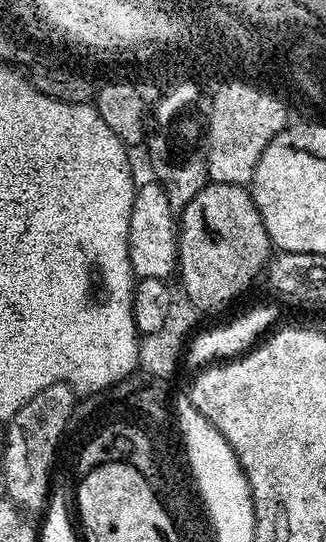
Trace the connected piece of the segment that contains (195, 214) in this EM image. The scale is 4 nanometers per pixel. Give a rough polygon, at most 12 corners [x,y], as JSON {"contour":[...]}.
{"contour":[[209,181],[178,215],[200,312],[252,286],[274,247],[251,193]]}

